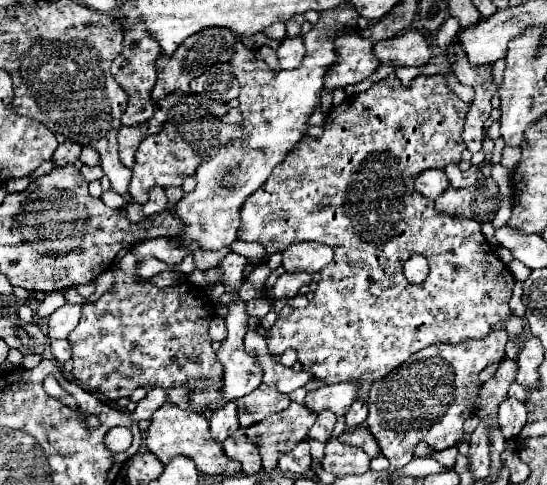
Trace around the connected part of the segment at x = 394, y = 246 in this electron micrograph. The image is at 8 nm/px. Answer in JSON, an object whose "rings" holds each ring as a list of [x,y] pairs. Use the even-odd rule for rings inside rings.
{"rings":[[[390,74],[386,80],[374,84],[370,90],[346,96],[346,100],[340,106],[332,106],[332,110],[326,114],[324,134],[320,138],[316,138],[316,140],[310,138],[310,136],[304,136],[296,144],[296,150],[292,150],[292,154],[288,154],[288,158],[284,158],[284,162],[280,162],[280,166],[270,174],[268,182],[244,202],[244,206],[242,206],[242,228],[238,232],[238,238],[242,238],[244,242],[260,242],[260,244],[264,244],[268,256],[274,254],[276,250],[284,252],[288,246],[292,246],[296,242],[318,242],[318,244],[334,246],[332,248],[334,250],[334,260],[324,270],[320,270],[320,284],[314,290],[314,298],[308,302],[308,306],[294,308],[286,318],[278,318],[276,324],[268,332],[262,326],[256,328],[260,334],[266,336],[268,350],[270,350],[272,356],[280,356],[286,348],[294,348],[298,352],[298,362],[302,364],[302,368],[308,374],[312,374],[314,380],[322,380],[326,384],[338,384],[338,382],[344,382],[348,378],[356,380],[360,384],[358,386],[358,400],[366,402],[368,400],[368,390],[372,388],[372,382],[378,382],[380,378],[390,374],[396,366],[406,362],[414,352],[418,352],[418,350],[422,350],[426,346],[432,346],[432,344],[458,344],[458,342],[470,340],[470,338],[486,338],[490,332],[504,328],[504,322],[508,320],[508,316],[512,316],[508,302],[512,298],[514,278],[512,278],[512,274],[508,272],[506,266],[496,266],[498,256],[496,256],[494,248],[490,248],[490,244],[486,242],[484,234],[480,232],[480,224],[470,220],[470,218],[452,218],[448,214],[436,212],[434,210],[434,200],[424,198],[414,188],[416,174],[420,174],[424,170],[430,170],[430,168],[444,170],[448,164],[458,164],[460,162],[460,154],[464,150],[462,126],[464,126],[468,108],[470,108],[470,104],[462,102],[448,88],[444,76],[440,76],[440,74],[436,74],[436,76],[418,76],[418,78],[414,78],[410,82],[410,86],[404,86],[396,74]],[[412,254],[426,256],[428,266],[430,266],[428,278],[422,284],[414,284],[414,286],[406,282],[404,272],[402,272],[404,262]]]}

